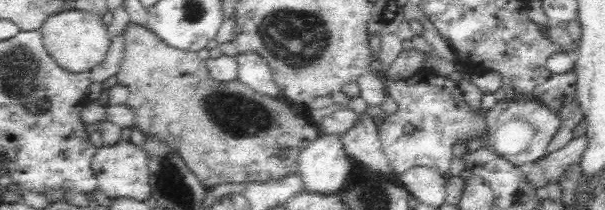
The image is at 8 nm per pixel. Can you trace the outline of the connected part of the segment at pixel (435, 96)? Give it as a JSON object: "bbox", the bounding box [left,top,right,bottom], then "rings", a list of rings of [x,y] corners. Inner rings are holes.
{"bbox":[377,68,488,176],"rings":[[[422,68],[411,78],[399,82],[390,82],[387,75],[384,78],[384,86],[396,102],[397,111],[387,115],[388,120],[379,126],[377,132],[389,166],[395,174],[400,175],[413,167],[427,167],[447,176],[452,148],[457,141],[468,141],[469,138],[478,136],[483,145],[488,147],[484,134],[485,112],[482,109],[475,112],[467,105],[458,83],[453,79]],[[407,123],[415,127],[415,132],[404,133],[404,126]]]}

